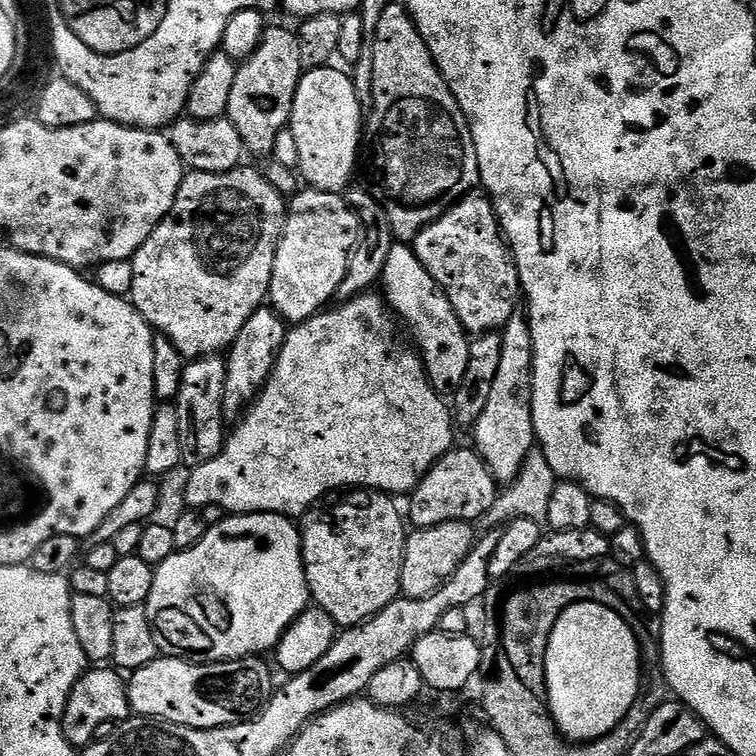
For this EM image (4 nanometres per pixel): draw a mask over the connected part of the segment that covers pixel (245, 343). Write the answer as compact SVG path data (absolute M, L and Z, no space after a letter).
M261 306L248 319L226 356L228 377L224 395L225 417L232 418L236 415L239 417L259 396L261 389L268 383L273 370L276 369L276 360L280 357L280 351L289 331L289 325L285 324L284 319L270 306Z

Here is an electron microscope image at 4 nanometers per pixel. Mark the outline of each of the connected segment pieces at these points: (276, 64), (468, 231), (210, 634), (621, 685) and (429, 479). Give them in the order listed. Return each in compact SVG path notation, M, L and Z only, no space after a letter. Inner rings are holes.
M265 27L258 50L237 67L226 113L251 155L271 157L275 153L278 134L292 119L294 94L305 71L299 35L293 29Z
M469 194L416 236L414 251L422 266L449 298L468 334L496 334L505 328L521 303L516 262L500 230L487 195Z
M274 514L233 515L205 531L195 546L177 550L155 569L154 586L147 602L148 621L156 631L164 656L190 660L193 664L241 662L259 652L271 653L286 630L310 606L304 573L302 532L287 516Z
M586 600L581 604L570 606L562 614L562 618L558 618L558 622L550 634L550 642L546 650L546 707L552 721L556 723L556 729L569 742L587 742L610 734L626 718L629 710L637 707L636 699L640 696L640 672L642 672L640 641L637 634L632 633L631 626L618 613L616 608L607 608L605 604L596 604L593 600Z
M471 447L444 453L438 464L420 479L420 485L411 493L412 505L406 508L406 516L419 530L442 527L444 524L483 521L498 495L497 485L488 474L480 455ZM412 519L412 520L411 520Z

